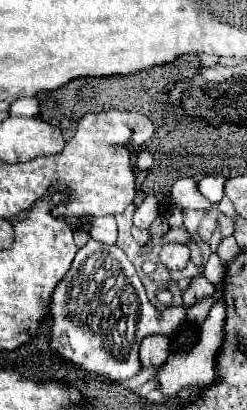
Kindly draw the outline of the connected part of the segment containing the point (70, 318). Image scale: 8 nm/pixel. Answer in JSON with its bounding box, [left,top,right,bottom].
[49,238,185,382]

